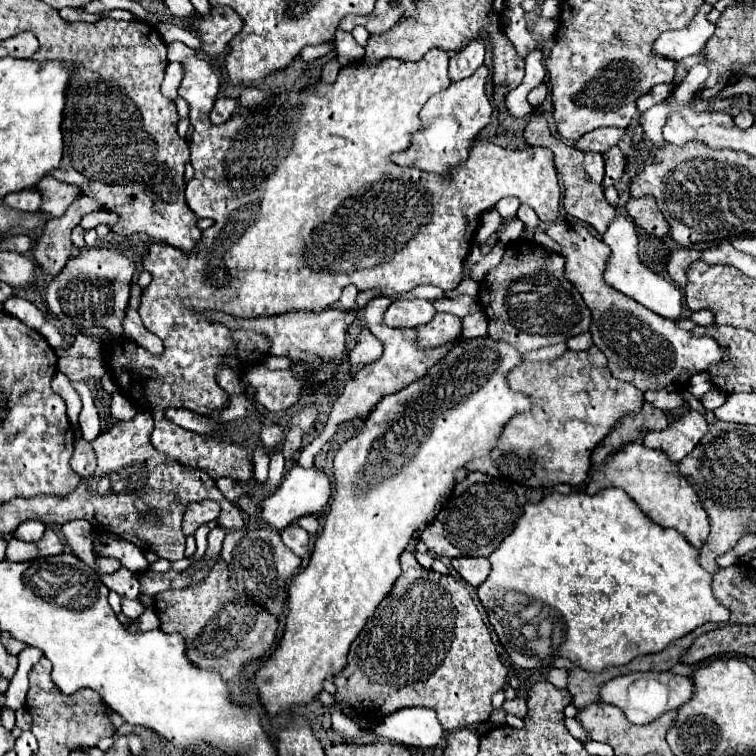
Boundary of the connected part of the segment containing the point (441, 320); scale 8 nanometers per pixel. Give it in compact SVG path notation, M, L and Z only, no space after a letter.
M439 313L435 315L435 319L429 325L421 325L415 327L417 331L417 347L421 349L431 349L431 347L441 347L447 341L455 341L461 337L463 331L463 323L459 317L449 315L449 313Z

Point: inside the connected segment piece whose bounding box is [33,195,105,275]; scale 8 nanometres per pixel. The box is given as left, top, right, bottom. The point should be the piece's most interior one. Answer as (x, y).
(53, 249)

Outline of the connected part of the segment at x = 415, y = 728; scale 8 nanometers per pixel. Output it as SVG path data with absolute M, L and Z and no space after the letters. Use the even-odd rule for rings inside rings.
M427 707L401 709L373 725L373 733L405 747L431 749L441 745L445 731L437 713Z

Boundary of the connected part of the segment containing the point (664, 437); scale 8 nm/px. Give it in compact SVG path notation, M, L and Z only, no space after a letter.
M685 411L685 415L671 423L669 429L647 433L643 445L649 449L661 449L673 463L679 463L707 435L707 427L703 415L697 411Z

